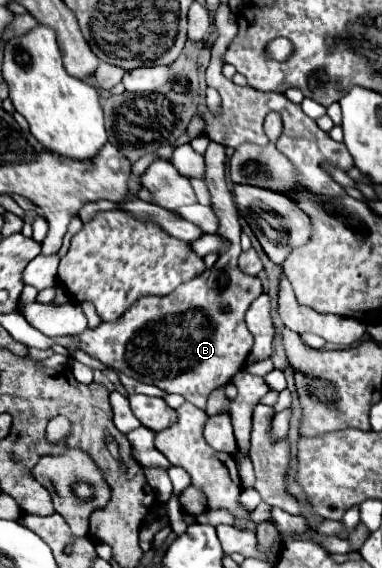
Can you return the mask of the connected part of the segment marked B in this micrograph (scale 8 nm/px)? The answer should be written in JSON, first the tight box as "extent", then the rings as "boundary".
{"extent":[65,143,263,409],"boundary":[[[209,143],[205,151],[205,183],[211,193],[211,207],[219,219],[217,235],[229,241],[229,247],[219,251],[215,265],[165,297],[137,299],[125,315],[73,335],[73,343],[65,347],[71,359],[81,349],[103,361],[109,369],[123,371],[167,393],[183,395],[185,401],[199,409],[205,409],[213,389],[229,383],[245,367],[253,347],[253,335],[245,325],[245,311],[263,293],[261,281],[237,267],[241,225],[233,195],[225,183],[225,147],[219,143]]]}

